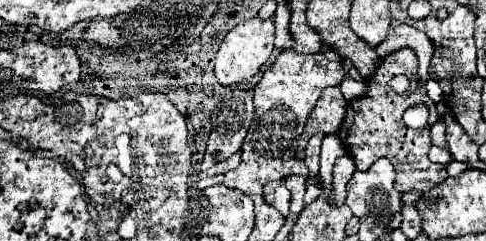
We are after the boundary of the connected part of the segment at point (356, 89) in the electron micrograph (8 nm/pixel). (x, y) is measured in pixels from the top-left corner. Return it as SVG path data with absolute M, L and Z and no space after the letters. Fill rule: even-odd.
M345 76L345 82L341 82L339 88L341 88L343 96L347 98L347 102L351 102L351 100L355 100L355 98L361 98L363 94L367 94L365 82L363 82L363 80L357 82L357 80L353 80L351 76Z

